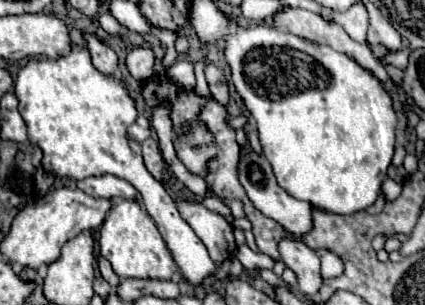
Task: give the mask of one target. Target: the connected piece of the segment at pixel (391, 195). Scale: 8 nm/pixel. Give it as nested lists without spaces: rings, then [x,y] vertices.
[[[386,178],[386,180],[382,182],[380,194],[386,198],[386,202],[394,202],[394,200],[400,196],[400,192],[402,192],[402,184],[398,184],[396,180]]]

